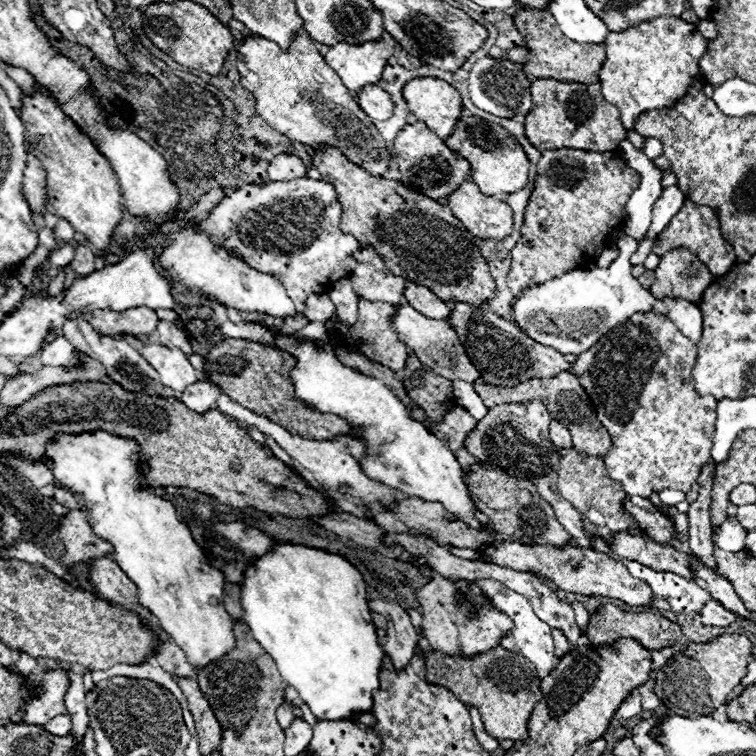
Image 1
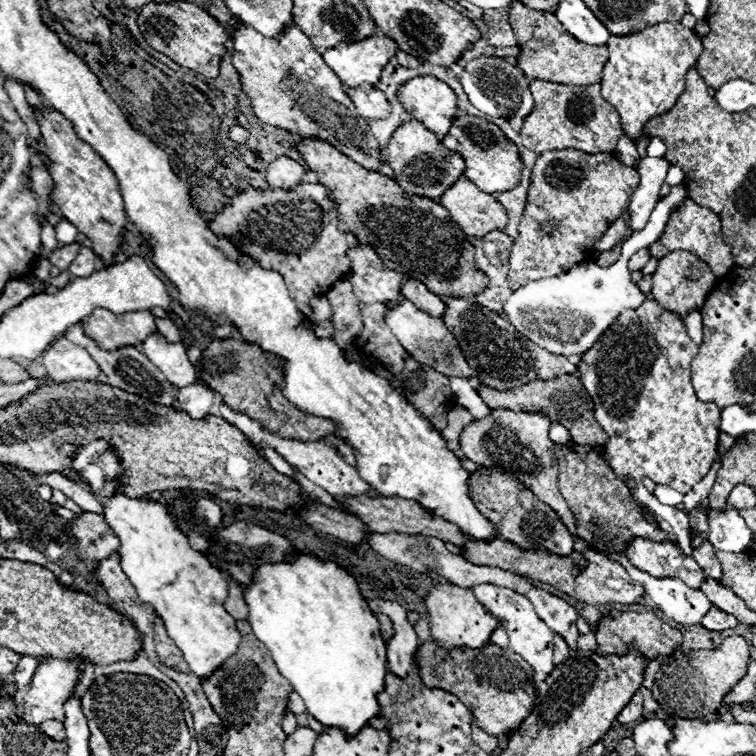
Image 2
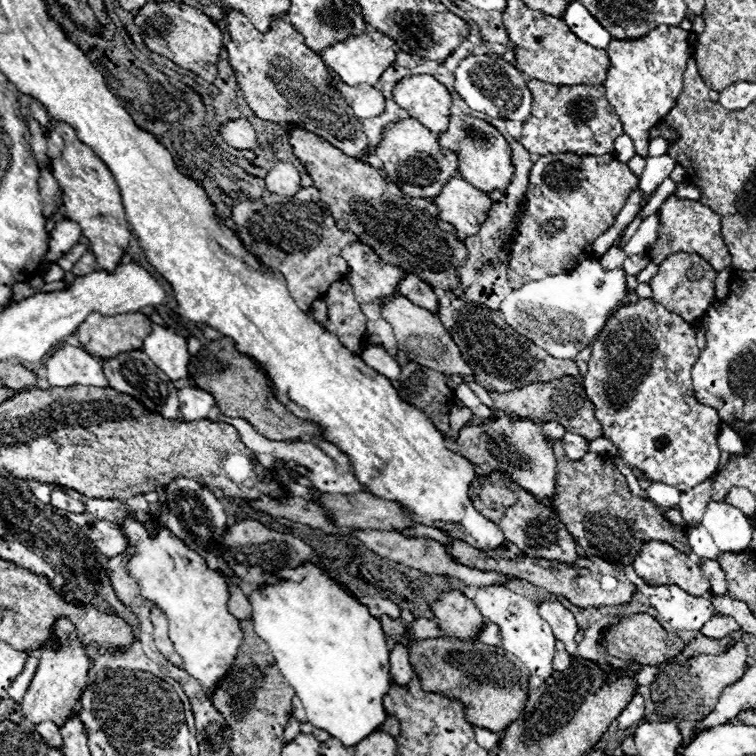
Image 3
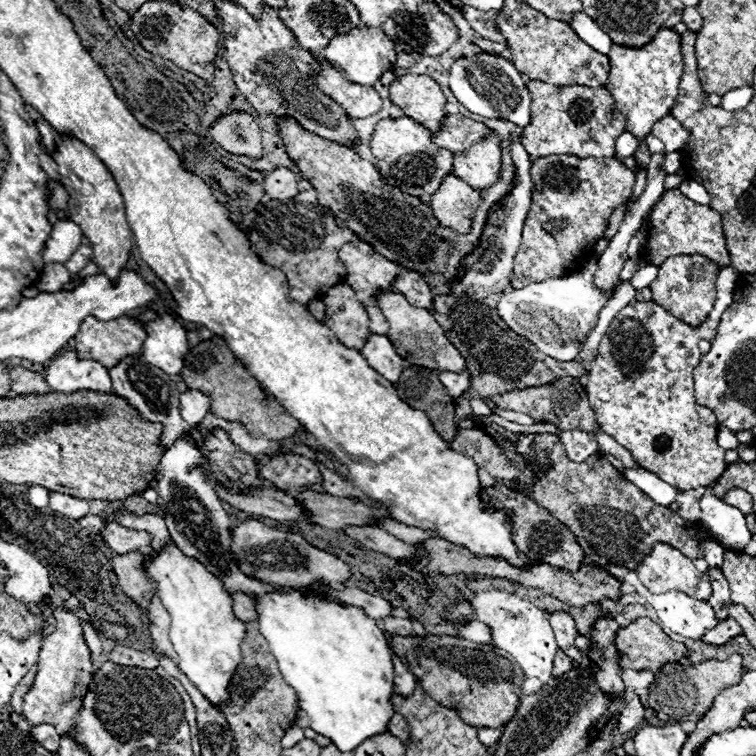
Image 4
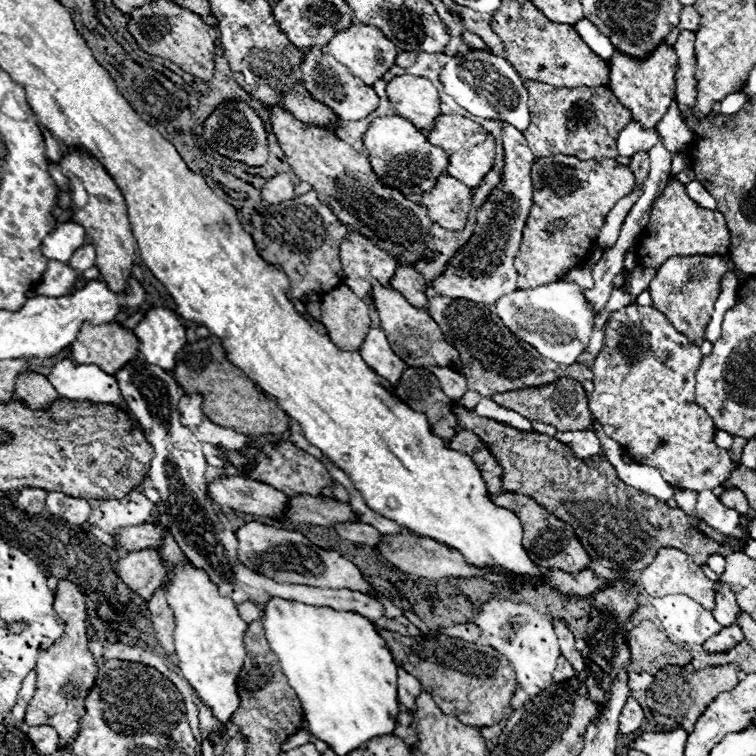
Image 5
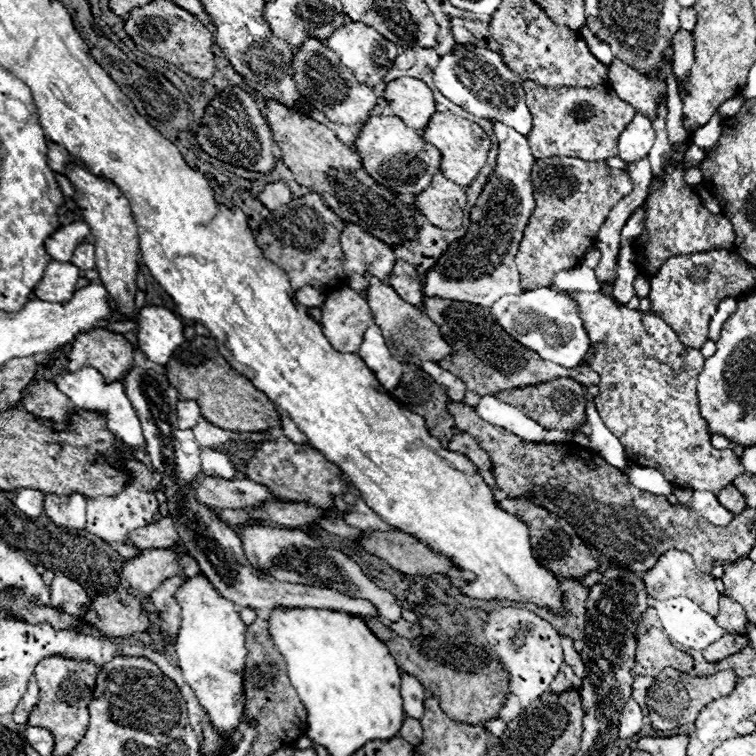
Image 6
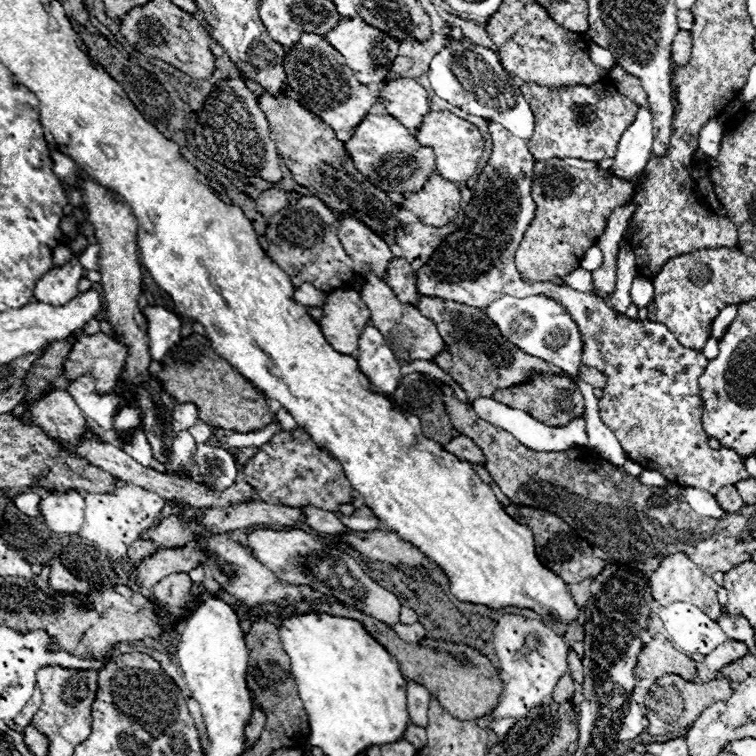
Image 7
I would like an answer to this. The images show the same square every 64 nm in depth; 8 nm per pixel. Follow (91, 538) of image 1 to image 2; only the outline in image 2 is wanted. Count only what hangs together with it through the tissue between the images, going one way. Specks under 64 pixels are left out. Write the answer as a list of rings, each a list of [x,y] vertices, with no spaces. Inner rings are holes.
[[[82,512],[70,526],[70,538],[80,560],[104,560],[112,556],[120,542],[106,526],[106,522],[92,512]]]

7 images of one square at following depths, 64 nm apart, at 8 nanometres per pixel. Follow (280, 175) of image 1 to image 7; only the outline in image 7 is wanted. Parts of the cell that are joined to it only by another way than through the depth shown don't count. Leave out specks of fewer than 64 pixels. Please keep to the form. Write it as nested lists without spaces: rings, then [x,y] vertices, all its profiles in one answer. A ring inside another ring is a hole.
[[[274,186],[274,188],[264,190],[264,192],[260,194],[260,198],[256,200],[256,204],[258,204],[258,210],[260,210],[262,214],[272,216],[272,214],[278,212],[280,208],[288,206],[288,198],[286,198],[286,192],[284,192],[282,188]]]

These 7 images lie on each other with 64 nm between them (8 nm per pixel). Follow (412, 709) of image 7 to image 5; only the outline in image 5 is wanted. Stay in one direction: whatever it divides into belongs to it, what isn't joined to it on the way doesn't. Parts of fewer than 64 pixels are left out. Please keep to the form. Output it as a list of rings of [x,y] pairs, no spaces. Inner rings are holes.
[[[398,666],[398,700],[400,700],[400,704],[406,708],[414,708],[414,700],[420,692],[422,692],[420,682],[412,674],[408,674],[404,668]]]

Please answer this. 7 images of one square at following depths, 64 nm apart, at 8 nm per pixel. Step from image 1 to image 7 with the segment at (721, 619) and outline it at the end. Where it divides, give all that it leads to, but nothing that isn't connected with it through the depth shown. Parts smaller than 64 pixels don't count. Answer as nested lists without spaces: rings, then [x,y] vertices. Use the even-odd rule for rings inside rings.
[[[726,640],[726,642],[722,642],[718,648],[714,648],[714,650],[704,658],[704,664],[706,664],[710,670],[718,672],[724,664],[730,664],[732,660],[742,658],[746,652],[748,652],[746,644],[742,644],[742,642],[738,642],[738,640]]]

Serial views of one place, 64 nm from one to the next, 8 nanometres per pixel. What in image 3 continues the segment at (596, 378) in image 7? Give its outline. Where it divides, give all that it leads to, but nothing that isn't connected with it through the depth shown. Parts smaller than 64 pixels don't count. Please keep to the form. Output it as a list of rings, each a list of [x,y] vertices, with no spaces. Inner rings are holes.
[[[454,294],[440,296],[438,302],[440,310],[436,316],[442,320],[442,324],[446,324],[446,330],[450,332],[452,340],[458,344],[462,352],[462,358],[474,370],[476,384],[480,384],[484,390],[508,392],[532,382],[550,382],[566,374],[568,376],[580,374],[576,362],[558,360],[546,354],[542,348],[526,340],[526,336],[514,332],[514,328],[510,328],[496,310],[490,310],[480,302],[468,302],[464,298],[456,298]],[[456,404],[454,408],[450,408],[450,430],[448,430],[448,438],[456,440],[458,432],[472,420],[472,412],[464,406],[464,404]]]

